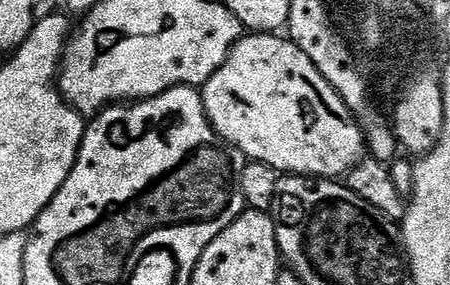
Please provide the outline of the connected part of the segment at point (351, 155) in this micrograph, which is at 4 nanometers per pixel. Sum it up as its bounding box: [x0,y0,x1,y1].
[200,32,367,179]

